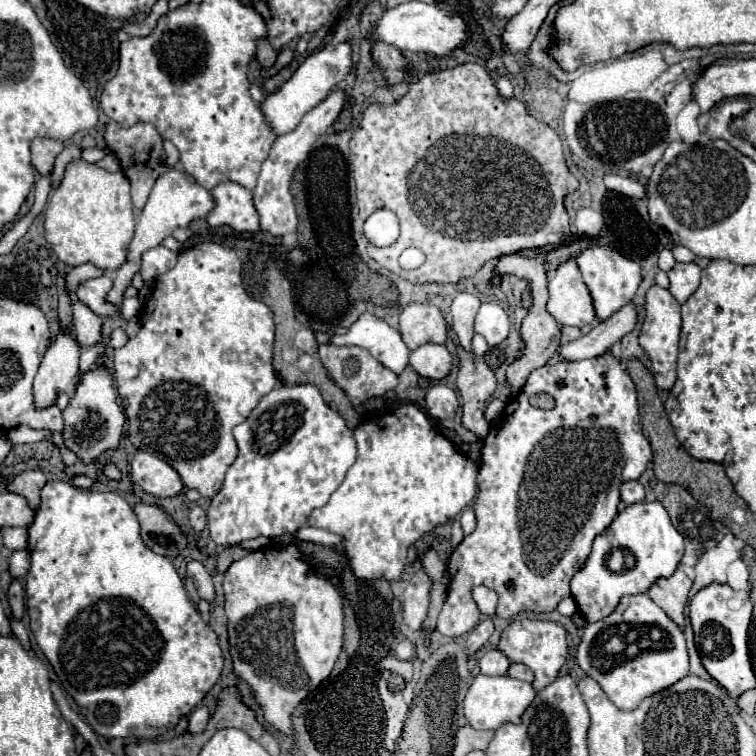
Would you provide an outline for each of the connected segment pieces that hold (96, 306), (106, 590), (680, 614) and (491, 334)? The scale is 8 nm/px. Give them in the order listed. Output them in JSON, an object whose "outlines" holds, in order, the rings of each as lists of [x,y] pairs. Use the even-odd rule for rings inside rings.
{"outlines":[[[[102,275],[102,277],[96,277],[96,279],[82,283],[76,291],[76,297],[82,303],[86,303],[94,313],[98,313],[102,319],[108,319],[108,317],[114,317],[114,315],[120,313],[120,307],[112,305],[106,299],[112,285],[114,285],[114,281],[108,275]]],[[[50,481],[42,489],[42,505],[36,511],[36,519],[30,525],[30,539],[28,539],[28,551],[30,551],[30,571],[26,575],[26,607],[30,615],[30,629],[36,637],[38,647],[50,661],[52,669],[60,677],[60,683],[64,689],[74,697],[78,703],[82,715],[86,717],[88,725],[102,737],[123,738],[133,737],[137,739],[151,739],[152,729],[158,727],[174,727],[184,715],[188,715],[202,699],[204,695],[214,687],[222,673],[222,651],[218,645],[216,633],[202,621],[196,605],[188,601],[186,589],[182,585],[180,575],[176,573],[174,565],[168,557],[152,553],[140,539],[138,519],[132,511],[132,507],[120,497],[118,493],[102,493],[102,491],[90,491],[90,489],[76,489],[70,483],[64,481]]],[[[674,571],[670,577],[660,577],[652,589],[648,589],[648,597],[666,611],[672,621],[684,625],[684,607],[688,601],[688,591],[692,587],[692,579],[684,571]]],[[[482,303],[476,315],[476,333],[480,333],[490,347],[496,347],[508,337],[508,315],[498,303]]]]}

